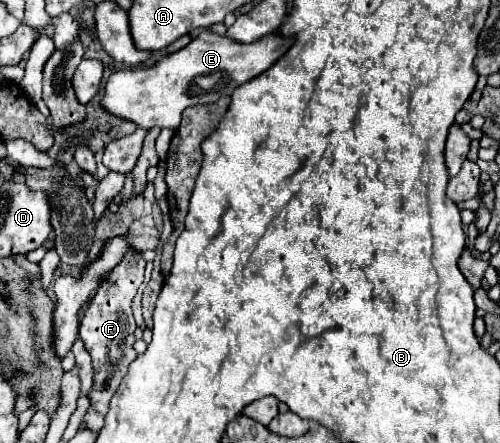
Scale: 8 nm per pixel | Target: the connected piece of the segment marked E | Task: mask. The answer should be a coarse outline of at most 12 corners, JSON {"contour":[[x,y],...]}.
{"contour":[[205,30],[151,68],[125,68],[101,106],[177,130],[273,66],[293,38],[243,44]]}

